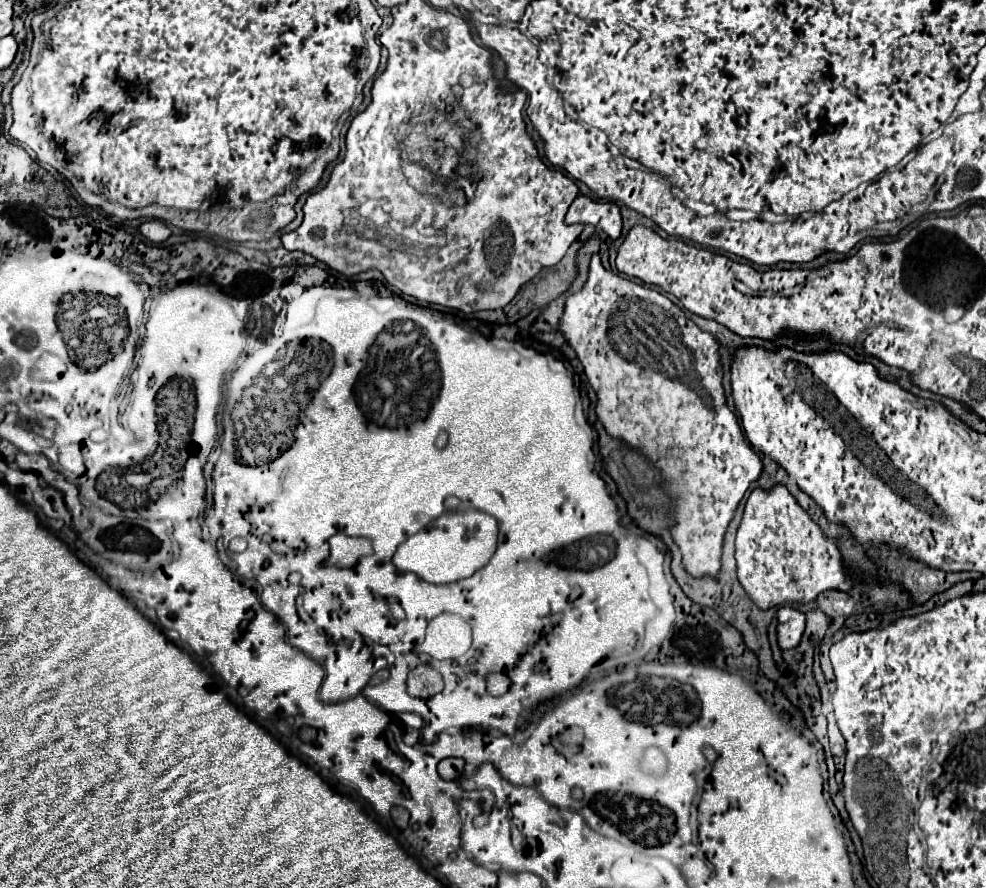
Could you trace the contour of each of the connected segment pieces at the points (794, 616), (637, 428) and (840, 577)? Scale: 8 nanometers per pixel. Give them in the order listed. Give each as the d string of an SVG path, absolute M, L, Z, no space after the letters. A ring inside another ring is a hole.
M781 606L777 610L777 638L779 638L779 648L795 648L801 642L803 630L805 630L805 614L791 608L791 606Z
M593 256L591 258L589 278L587 278L585 286L577 294L571 294L567 298L565 310L563 310L563 316L561 316L561 322L559 322L559 330L565 336L567 344L575 350L579 362L585 368L585 374L589 378L589 384L591 384L591 388L597 394L597 416L603 422L607 434L611 438L617 438L617 440L625 442L631 448L641 450L641 454L645 458L649 458L655 468L661 470L661 476L663 476L663 482L665 482L665 492L667 492L667 498L671 500L671 506L673 506L673 524L671 524L669 530L671 530L671 536L673 536L675 544L679 546L679 550L683 554L683 568L693 578L703 578L703 576L719 578L719 572L721 572L721 554L723 554L723 536L725 536L725 532L729 528L729 522L733 520L733 516L737 512L739 502L743 500L745 492L749 490L749 484L751 482L757 482L759 476L761 476L761 472L763 472L763 462L761 462L759 454L751 448L751 444L747 444L747 440L743 438L743 432L741 432L741 426L739 426L737 416L727 408L725 390L723 390L723 366L721 366L721 356L719 356L719 342L711 334L707 334L701 328L697 328L687 318L687 314L681 312L681 308L675 306L665 294L661 294L657 290L651 290L647 286L635 284L631 280L625 280L625 278L621 278L619 274L615 274L611 270L605 270L599 256Z
M773 486L769 492L761 488L751 492L735 544L737 578L761 610L785 602L805 604L815 600L821 592L849 592L853 588L853 572L847 570L837 540L823 534L785 486Z

